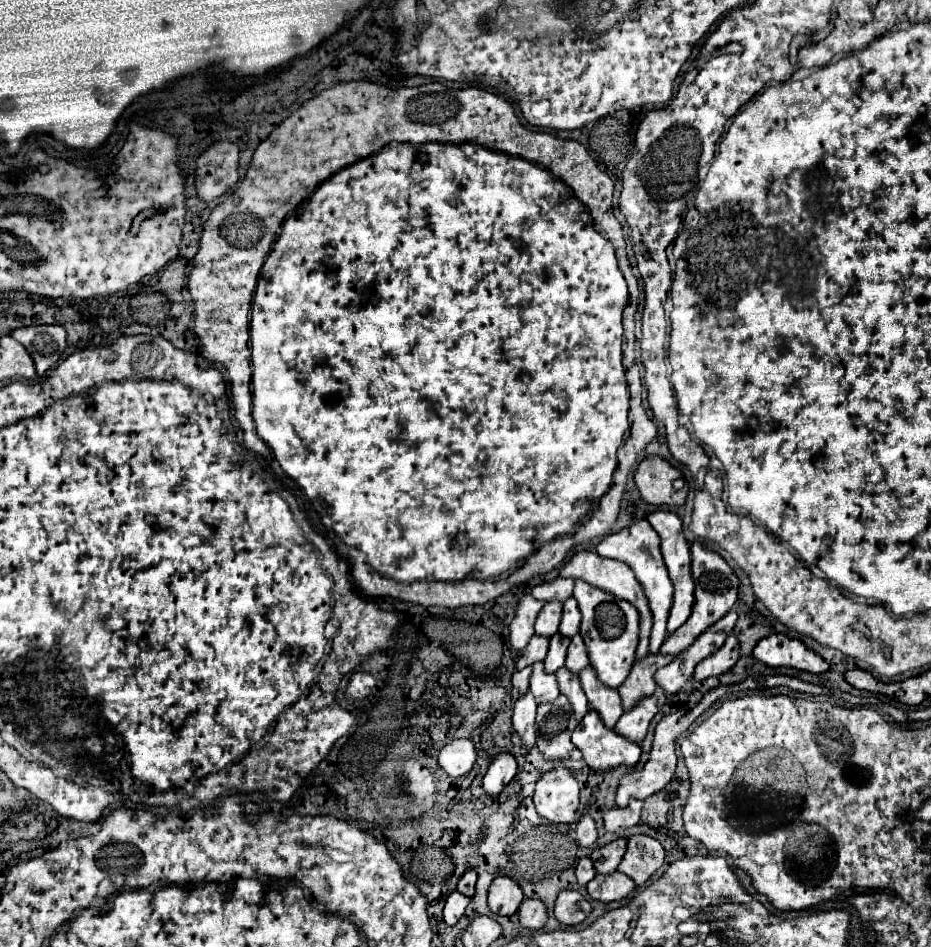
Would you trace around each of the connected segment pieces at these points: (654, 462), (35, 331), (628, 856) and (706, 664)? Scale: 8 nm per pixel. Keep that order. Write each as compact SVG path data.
M647 456L635 472L637 490L651 506L683 506L689 488L675 486L679 478L681 472L659 456Z
M59 324L27 326L15 330L11 336L17 342L21 342L25 350L31 354L39 376L43 376L51 366L55 366L67 348L67 332Z
M645 834L629 838L627 852L619 864L619 872L629 876L637 886L643 886L663 864L665 850L663 846Z
M729 636L721 650L717 650L715 654L711 654L703 662L699 662L699 666L695 668L693 678L697 682L703 682L711 676L721 676L727 670L731 670L737 660L739 660L739 642L737 642L735 636Z

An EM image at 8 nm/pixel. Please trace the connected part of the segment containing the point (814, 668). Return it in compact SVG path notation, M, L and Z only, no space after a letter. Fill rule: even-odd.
M771 634L761 640L753 656L769 668L795 668L809 674L823 674L829 670L829 664L819 654L809 650L801 640L785 634Z

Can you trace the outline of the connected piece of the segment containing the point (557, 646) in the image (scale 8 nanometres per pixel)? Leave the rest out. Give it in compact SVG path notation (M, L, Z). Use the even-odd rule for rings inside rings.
M551 636L549 640L549 652L547 652L547 658L545 658L545 672L553 674L557 672L563 664L565 664L565 656L567 656L567 646L569 646L569 638L563 638L563 636Z

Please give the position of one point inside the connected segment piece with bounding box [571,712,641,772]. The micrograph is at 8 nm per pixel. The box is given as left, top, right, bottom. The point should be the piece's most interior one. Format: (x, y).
(602, 749)

